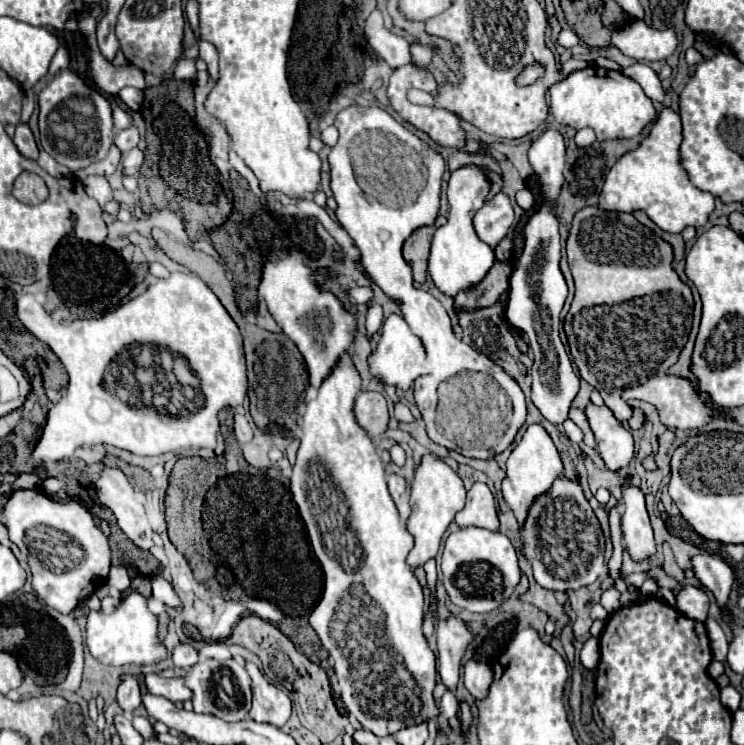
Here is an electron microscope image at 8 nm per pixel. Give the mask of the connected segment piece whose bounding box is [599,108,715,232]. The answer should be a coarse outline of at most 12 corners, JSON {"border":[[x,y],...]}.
{"border":[[663,108],[607,172],[599,208],[643,210],[665,232],[701,228],[715,196],[683,170]]}

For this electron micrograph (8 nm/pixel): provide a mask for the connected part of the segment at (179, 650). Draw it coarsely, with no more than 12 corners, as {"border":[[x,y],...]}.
{"border":[[189,644],[173,650],[177,668],[189,670],[197,662],[197,652]]}

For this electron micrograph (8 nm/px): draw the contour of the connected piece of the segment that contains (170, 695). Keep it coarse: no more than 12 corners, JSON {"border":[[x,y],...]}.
{"border":[[145,676],[151,694],[171,702],[191,700],[183,678]]}

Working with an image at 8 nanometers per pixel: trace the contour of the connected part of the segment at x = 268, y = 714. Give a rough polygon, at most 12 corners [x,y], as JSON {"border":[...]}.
{"border":[[253,662],[251,718],[281,728],[291,716],[291,698],[269,684]]}

